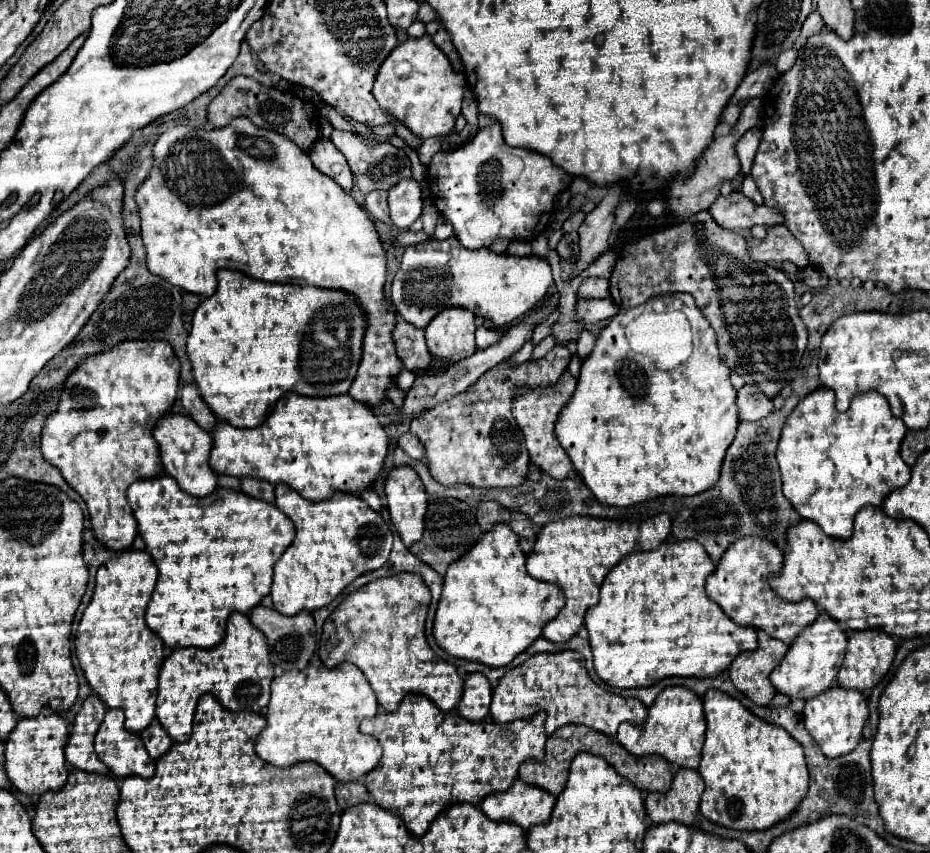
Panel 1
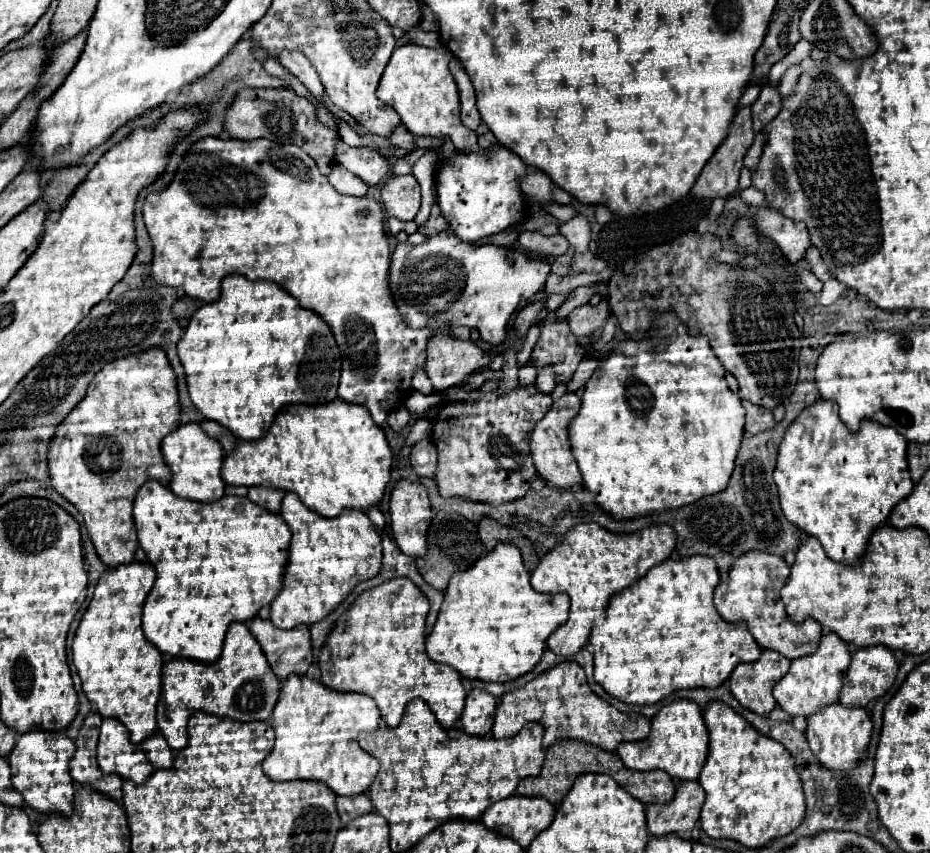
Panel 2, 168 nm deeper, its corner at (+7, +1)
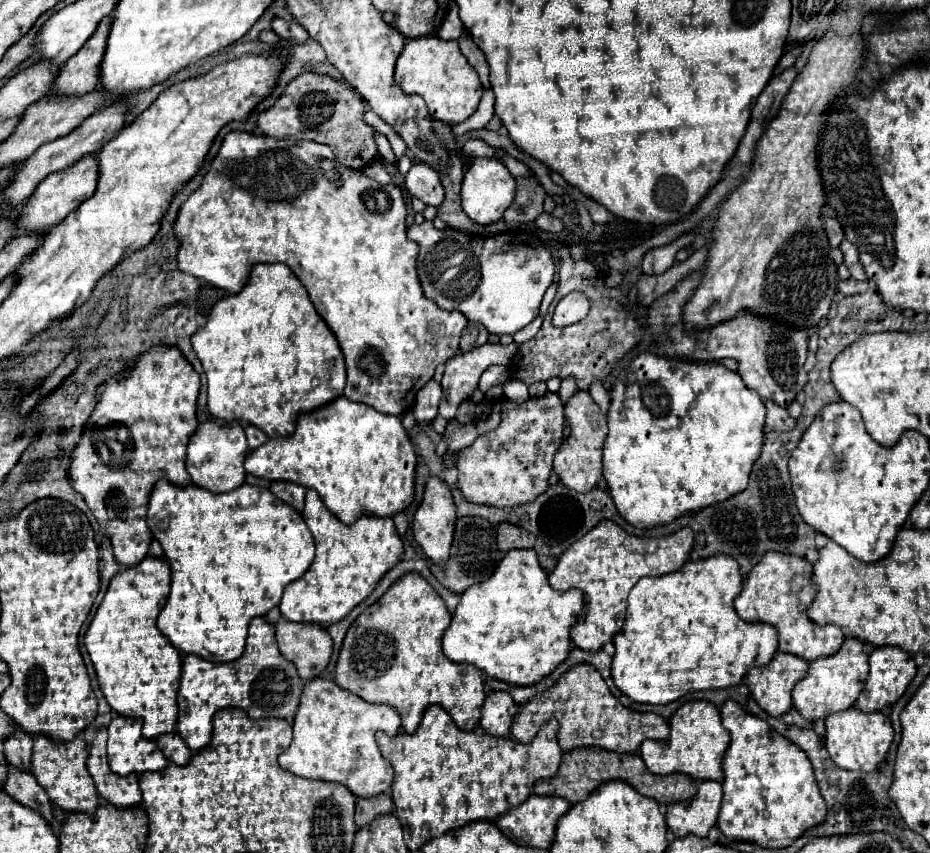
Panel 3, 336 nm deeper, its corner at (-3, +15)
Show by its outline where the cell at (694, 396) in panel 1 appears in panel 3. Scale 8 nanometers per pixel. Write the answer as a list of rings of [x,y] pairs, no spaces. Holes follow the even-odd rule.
[[[643,352],[631,362],[625,380],[625,386],[617,380],[611,390],[603,476],[619,514],[629,524],[643,530],[665,526],[687,512],[729,500],[747,488],[751,468],[765,442],[765,404],[757,392],[743,388],[737,372],[715,362],[681,362]]]

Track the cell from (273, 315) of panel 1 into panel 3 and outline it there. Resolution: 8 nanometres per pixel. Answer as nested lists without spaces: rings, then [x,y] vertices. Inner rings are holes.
[[[257,264],[241,292],[227,296],[213,306],[207,324],[195,332],[191,344],[209,382],[209,412],[227,424],[253,424],[269,438],[293,434],[299,414],[329,404],[339,398],[345,388],[345,360],[341,348],[313,308],[305,286],[285,264]]]

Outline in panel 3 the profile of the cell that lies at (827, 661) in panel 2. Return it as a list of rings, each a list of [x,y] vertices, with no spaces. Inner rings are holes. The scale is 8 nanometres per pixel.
[[[847,638],[837,654],[819,658],[809,664],[807,676],[793,690],[793,706],[809,722],[825,720],[829,714],[855,706],[855,702],[865,686],[867,676],[869,676],[869,662],[867,662],[863,644],[855,638]]]

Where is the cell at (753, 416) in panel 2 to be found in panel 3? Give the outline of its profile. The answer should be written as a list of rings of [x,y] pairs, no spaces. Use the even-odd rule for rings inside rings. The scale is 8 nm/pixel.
[[[765,404],[767,406],[767,420],[765,430],[769,432],[789,432],[795,428],[795,420],[789,416],[785,408],[779,408],[777,404]]]

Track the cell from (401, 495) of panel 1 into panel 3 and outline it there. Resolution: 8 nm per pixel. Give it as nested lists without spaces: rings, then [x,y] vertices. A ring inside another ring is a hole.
[[[435,476],[429,478],[429,482],[425,486],[423,502],[419,504],[415,518],[413,518],[413,534],[415,534],[417,544],[423,548],[425,556],[431,562],[439,564],[449,558],[449,550],[451,550],[453,534],[455,534],[455,522],[457,522],[457,508],[453,502],[451,488],[441,478],[435,478]]]

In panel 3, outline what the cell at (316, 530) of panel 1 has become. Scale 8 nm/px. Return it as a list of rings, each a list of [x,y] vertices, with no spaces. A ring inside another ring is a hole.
[[[315,490],[307,492],[303,520],[315,538],[315,560],[303,578],[285,588],[279,610],[289,622],[307,622],[327,628],[343,620],[375,590],[383,574],[403,560],[405,548],[391,518],[361,516],[353,526],[345,526],[327,510]]]

